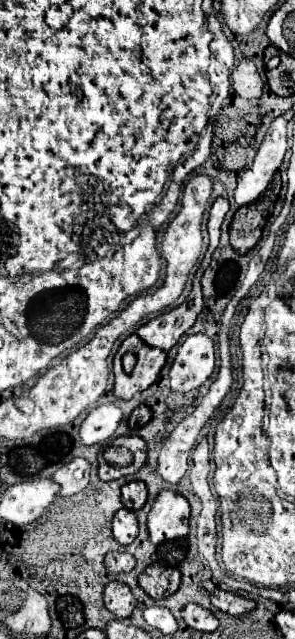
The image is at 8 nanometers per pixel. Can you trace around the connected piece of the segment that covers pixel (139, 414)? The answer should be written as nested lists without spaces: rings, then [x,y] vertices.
[[[140,405],[140,407],[136,407],[136,409],[132,411],[128,423],[130,423],[130,427],[142,427],[142,425],[146,425],[150,419],[152,419],[152,411],[150,411],[150,407]]]

